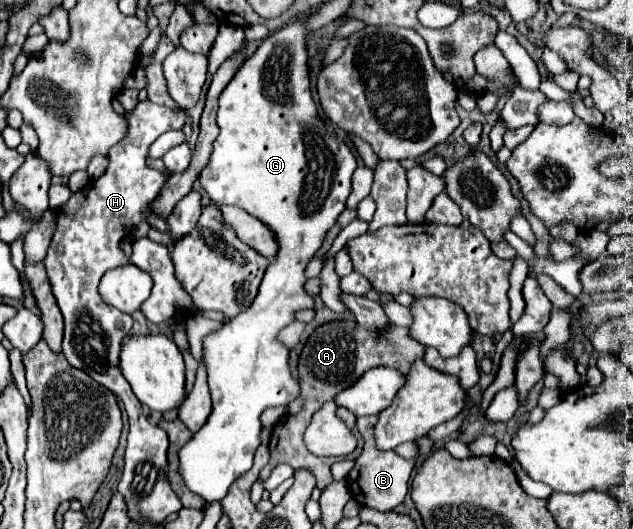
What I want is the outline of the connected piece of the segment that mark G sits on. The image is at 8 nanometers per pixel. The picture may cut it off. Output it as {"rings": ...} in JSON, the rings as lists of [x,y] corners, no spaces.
{"rings":[[[299,16],[293,24],[273,32],[259,48],[253,56],[249,56],[243,64],[241,64],[241,70],[235,72],[233,80],[225,86],[225,90],[221,92],[219,96],[219,110],[217,110],[217,126],[219,126],[219,136],[217,140],[213,142],[213,152],[209,156],[209,164],[201,170],[201,176],[199,176],[199,186],[201,190],[207,194],[207,198],[221,206],[221,204],[233,204],[233,206],[239,206],[241,210],[249,212],[251,216],[259,218],[265,226],[269,226],[269,230],[273,230],[273,234],[277,236],[277,256],[275,260],[269,264],[269,268],[265,270],[265,276],[263,276],[263,282],[261,282],[261,288],[259,288],[259,294],[255,296],[253,304],[249,310],[241,312],[239,316],[231,318],[229,322],[223,322],[223,326],[217,330],[217,332],[211,332],[203,338],[203,364],[207,368],[207,382],[209,382],[209,388],[211,388],[211,398],[213,398],[213,412],[207,420],[207,424],[193,436],[193,440],[189,440],[181,452],[179,452],[179,472],[187,484],[187,488],[195,494],[199,494],[207,504],[211,502],[219,502],[225,498],[229,486],[235,482],[235,478],[239,478],[241,474],[245,474],[251,466],[253,466],[253,454],[259,446],[259,432],[261,432],[261,422],[259,422],[259,416],[265,408],[271,408],[271,406],[285,406],[289,404],[291,400],[295,400],[299,396],[299,380],[293,378],[291,370],[289,370],[289,348],[285,344],[281,344],[277,340],[277,334],[281,328],[285,328],[287,324],[291,324],[295,320],[295,312],[299,310],[305,310],[305,308],[313,308],[315,306],[315,298],[311,294],[305,292],[305,282],[307,282],[307,276],[305,276],[305,268],[309,264],[309,260],[315,256],[315,252],[321,248],[323,240],[325,240],[325,234],[327,230],[337,222],[337,216],[345,210],[345,200],[351,192],[351,174],[355,172],[357,168],[357,158],[353,154],[353,150],[337,140],[325,126],[325,122],[319,118],[319,112],[317,112],[317,106],[313,102],[313,96],[311,96],[311,86],[309,86],[309,52],[307,52],[307,38],[309,38],[311,30],[307,28],[307,16]]]}

